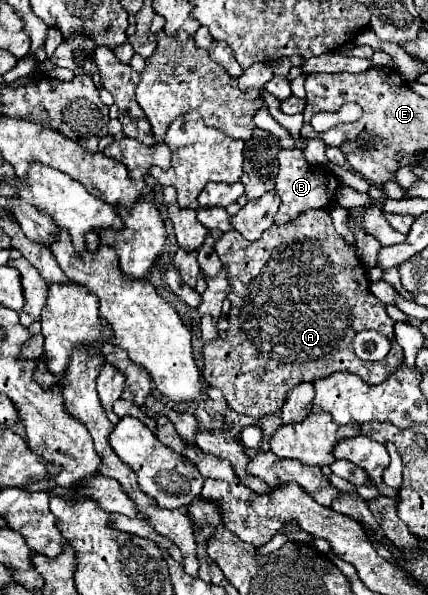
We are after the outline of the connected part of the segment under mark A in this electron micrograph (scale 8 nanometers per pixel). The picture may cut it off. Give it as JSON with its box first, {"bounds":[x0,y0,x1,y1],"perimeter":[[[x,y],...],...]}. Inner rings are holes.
{"bounds":[202,210,404,418],"perimeter":[[[308,210],[308,212],[304,212],[302,216],[298,216],[296,222],[286,224],[284,228],[272,224],[272,226],[262,234],[262,238],[256,240],[256,242],[248,242],[248,240],[246,240],[244,236],[240,236],[236,230],[224,232],[222,238],[216,240],[214,250],[216,250],[216,254],[220,256],[222,264],[224,264],[224,266],[228,268],[228,272],[230,272],[232,290],[230,290],[230,294],[228,294],[228,300],[232,302],[232,310],[230,310],[230,316],[228,316],[230,328],[226,330],[226,338],[218,338],[218,340],[212,340],[212,342],[206,342],[206,344],[204,344],[204,370],[202,370],[202,374],[204,374],[204,378],[206,378],[206,382],[208,382],[210,386],[216,386],[216,388],[222,390],[222,394],[224,394],[228,406],[230,406],[232,410],[236,410],[238,414],[246,414],[246,416],[252,416],[252,418],[260,418],[260,416],[266,416],[266,414],[278,414],[278,412],[280,412],[280,404],[284,404],[284,396],[288,394],[288,388],[294,388],[294,386],[300,384],[300,382],[316,382],[316,380],[326,378],[326,376],[330,376],[330,374],[334,374],[334,372],[340,372],[340,370],[342,370],[342,372],[352,372],[352,374],[360,376],[362,380],[366,380],[368,384],[380,384],[380,382],[388,376],[388,372],[392,372],[392,368],[398,368],[398,364],[402,362],[404,354],[402,354],[402,348],[398,346],[398,342],[396,342],[396,338],[394,338],[394,322],[392,322],[392,318],[386,314],[384,304],[380,304],[380,300],[376,300],[376,296],[372,296],[372,292],[368,292],[368,284],[370,284],[370,280],[368,280],[368,270],[366,270],[364,264],[360,262],[360,258],[358,258],[358,254],[356,254],[356,248],[348,246],[348,244],[344,242],[344,238],[334,230],[332,218],[330,218],[328,212],[324,212],[324,210]],[[372,328],[374,328],[376,332],[384,334],[384,336],[390,340],[390,344],[392,344],[388,356],[386,356],[384,360],[380,360],[380,362],[364,362],[364,360],[356,358],[356,356],[354,356],[354,350],[352,350],[352,338],[356,336],[356,332],[372,330]]]}

